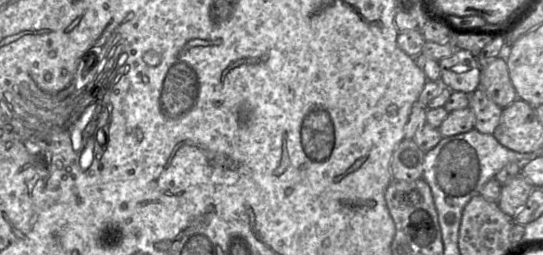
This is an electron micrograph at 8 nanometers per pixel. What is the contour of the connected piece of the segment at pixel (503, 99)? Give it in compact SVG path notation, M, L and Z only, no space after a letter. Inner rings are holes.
M501 57L493 59L481 72L481 87L499 107L505 108L518 97L511 82L507 62Z

